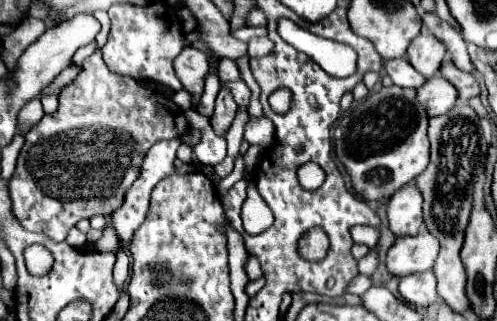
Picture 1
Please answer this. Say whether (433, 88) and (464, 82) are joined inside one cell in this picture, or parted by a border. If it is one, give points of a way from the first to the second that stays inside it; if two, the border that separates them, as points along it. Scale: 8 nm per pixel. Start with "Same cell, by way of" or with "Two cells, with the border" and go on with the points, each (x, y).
Two cells, with the border (439, 74), (455, 86), (456, 91), (459, 93), (459, 96), (457, 96), (458, 103)

